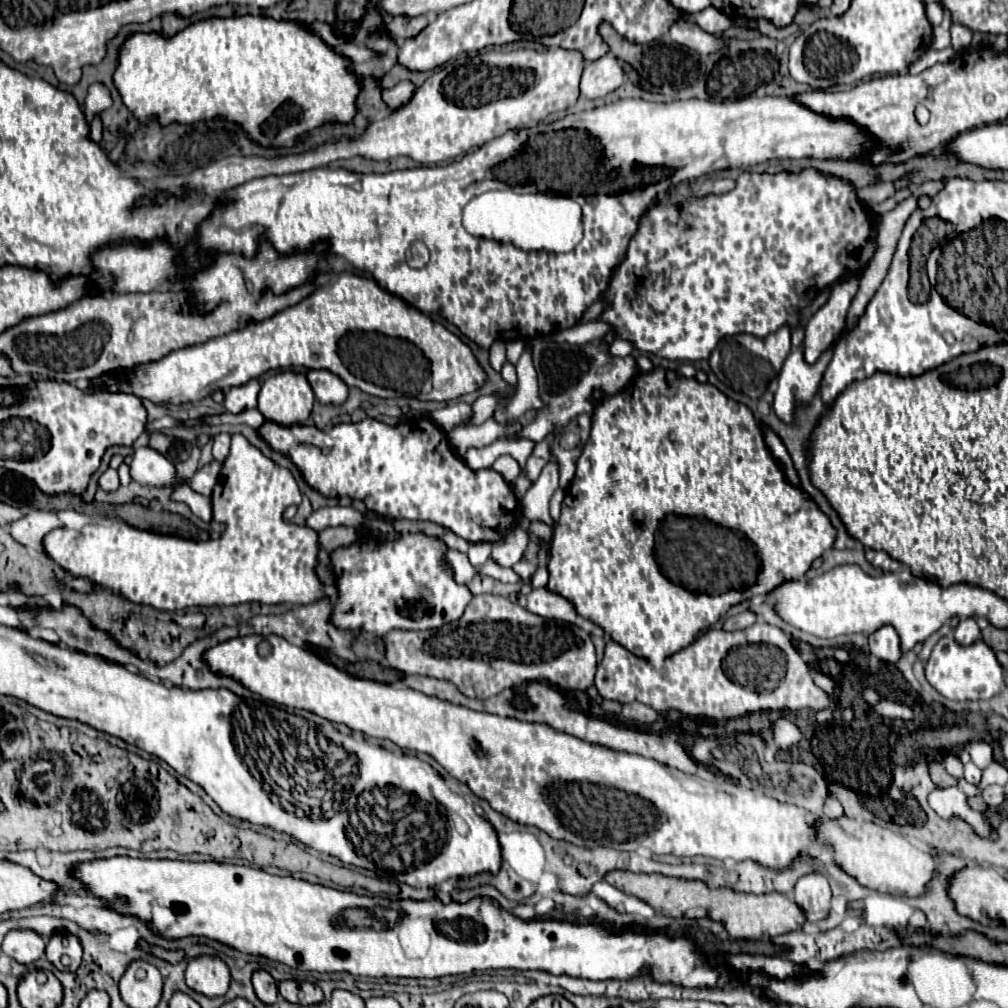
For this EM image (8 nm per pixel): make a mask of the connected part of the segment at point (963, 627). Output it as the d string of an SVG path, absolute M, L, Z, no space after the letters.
M963 619L957 625L953 637L955 637L955 641L959 645L973 645L975 641L981 639L981 631L979 631L979 627L977 627L977 623L973 619Z

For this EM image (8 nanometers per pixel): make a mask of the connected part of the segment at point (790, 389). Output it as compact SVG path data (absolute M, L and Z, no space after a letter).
M795 349L795 351L791 351L791 353L787 355L787 359L785 359L785 363L783 363L783 367L781 367L781 373L779 373L777 391L775 391L775 403L773 403L775 413L777 413L783 421L789 423L789 421L793 419L791 415L793 415L793 407L795 407L797 401L801 401L801 403L809 403L809 401L811 401L811 397L813 397L813 395L817 393L817 389L819 389L819 383L821 383L821 379L823 379L823 373L825 373L829 361L831 361L831 355L829 355L829 359L817 359L813 365L809 365L809 363L805 361L801 349Z

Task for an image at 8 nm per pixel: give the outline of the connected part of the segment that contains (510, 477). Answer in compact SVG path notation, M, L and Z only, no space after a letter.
M501 455L501 457L493 463L493 469L495 469L497 473L501 473L507 483L513 483L513 481L519 477L519 473L521 473L519 463L517 463L511 455Z

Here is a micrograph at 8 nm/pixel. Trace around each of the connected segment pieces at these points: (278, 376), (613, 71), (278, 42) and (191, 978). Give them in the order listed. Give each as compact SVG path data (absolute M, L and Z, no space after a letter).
M281 371L263 381L257 409L267 421L289 427L303 423L309 417L313 403L315 395L305 373Z
M607 53L597 61L585 65L581 77L581 95L587 99L599 99L621 87L623 81L625 81L625 73L619 61L611 53Z
M253 15L199 21L169 41L155 33L133 35L125 41L121 65L117 67L113 81L123 103L139 121L145 121L151 115L157 115L161 125L225 117L241 123L255 143L273 147L291 147L301 133L311 131L325 121L351 121L355 115L355 97L359 93L359 81L349 69L349 59L337 55L315 33L309 33L297 21L275 21Z
M197 957L189 961L185 971L185 983L195 993L205 997L221 997L227 993L231 973L221 959L215 957Z

